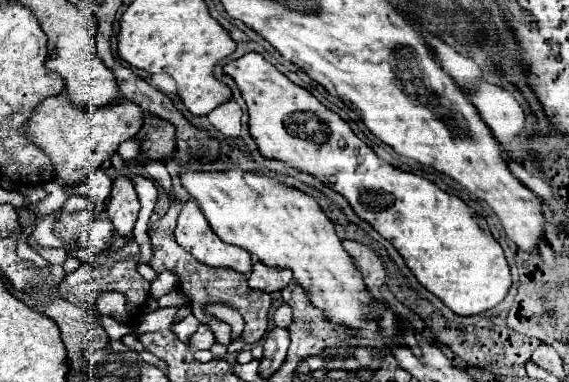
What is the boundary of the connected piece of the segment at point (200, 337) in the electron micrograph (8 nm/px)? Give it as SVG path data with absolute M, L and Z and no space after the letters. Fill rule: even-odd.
M201 326L201 328L189 338L189 344L195 346L197 350L209 350L209 348L215 344L215 336L213 336L213 332L209 330L209 326Z

